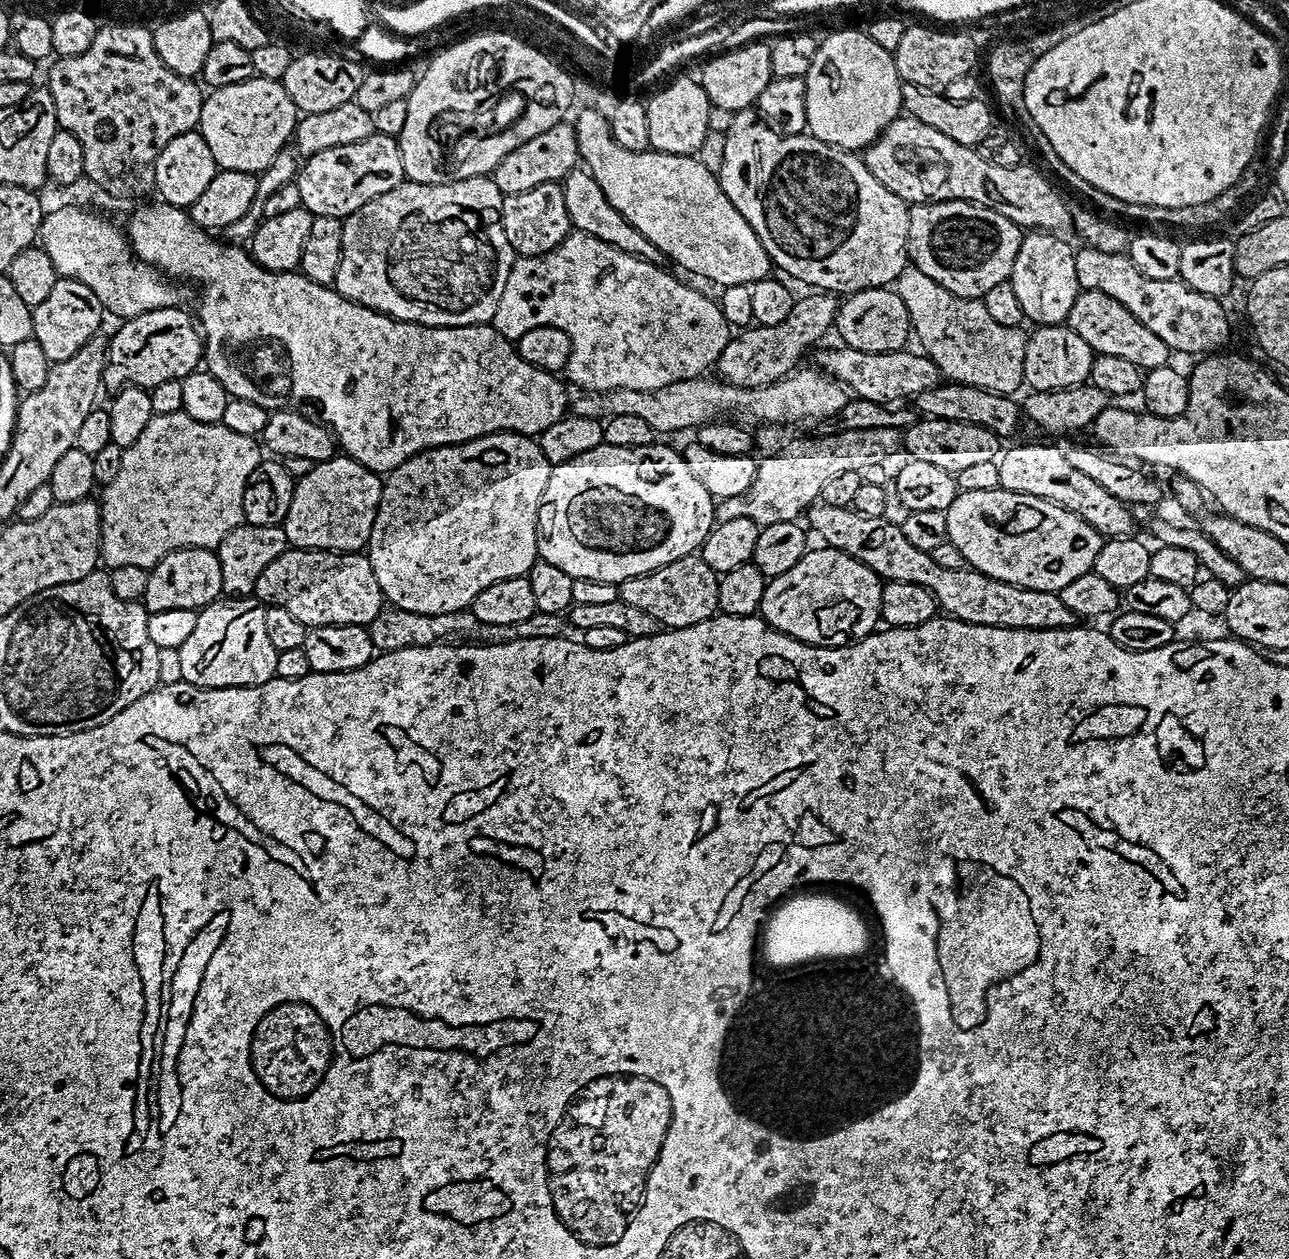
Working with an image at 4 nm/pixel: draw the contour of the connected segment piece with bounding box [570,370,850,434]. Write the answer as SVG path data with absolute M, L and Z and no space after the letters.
M819 370L813 372L793 371L782 380L775 380L761 388L739 388L726 384L719 378L697 378L679 380L670 386L654 390L630 390L629 388L612 388L608 392L585 391L573 399L571 411L578 416L589 416L595 420L617 416L618 414L635 414L650 426L657 434L676 432L679 428L699 429L701 424L715 421L723 412L745 412L756 420L769 420L776 424L779 420L804 420L807 416L823 418L832 416L848 403L850 396L843 384L824 375Z

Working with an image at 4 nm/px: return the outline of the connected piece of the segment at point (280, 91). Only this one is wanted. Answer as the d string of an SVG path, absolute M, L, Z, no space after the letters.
M251 78L236 85L222 86L209 91L204 96L204 105L200 111L198 131L204 140L204 146L212 163L225 172L250 172L260 174L271 166L274 157L293 139L298 123L298 109L295 102L286 94L279 80Z

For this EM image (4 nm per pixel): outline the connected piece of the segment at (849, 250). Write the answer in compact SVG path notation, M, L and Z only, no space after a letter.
M752 110L735 113L732 117L732 125L727 132L723 133L722 140L724 140L724 153L720 156L720 168L718 167L720 188L726 194L726 198L730 198L730 202L736 207L738 214L742 214L742 218L746 218L746 222L752 227L754 234L758 234L768 259L777 269L781 268L785 272L785 274L783 273L785 277L793 276L794 279L809 284L809 289L812 290L823 290L833 294L841 294L840 292L851 294L867 288L882 288L891 285L898 278L898 274L902 274L902 270L909 267L909 205L904 203L897 194L888 190L882 182L874 178L874 174L870 172L863 159L855 151L827 144L811 134L783 136L774 131L773 128L768 127L767 124L758 122L757 113Z

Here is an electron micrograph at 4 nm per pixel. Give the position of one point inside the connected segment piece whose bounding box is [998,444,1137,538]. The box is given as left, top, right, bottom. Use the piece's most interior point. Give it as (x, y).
(1041, 470)

